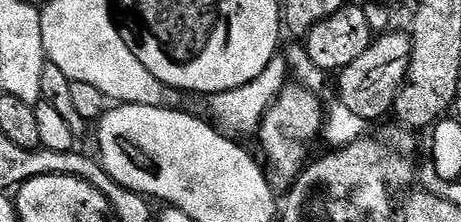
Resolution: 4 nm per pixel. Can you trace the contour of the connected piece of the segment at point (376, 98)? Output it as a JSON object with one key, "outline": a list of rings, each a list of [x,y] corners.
{"outline":[[[395,30],[378,35],[366,52],[338,73],[337,100],[351,113],[368,122],[374,122],[392,109],[392,101],[404,82],[410,64],[412,39]]]}

